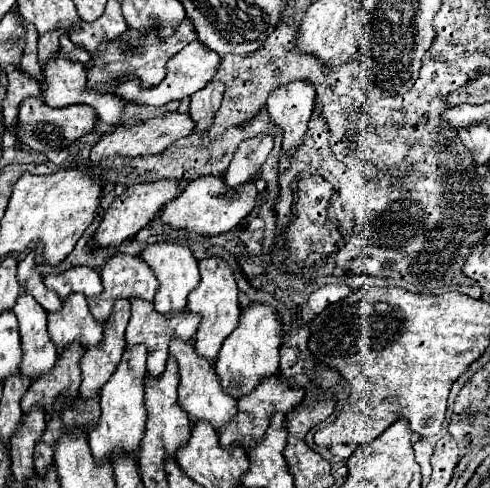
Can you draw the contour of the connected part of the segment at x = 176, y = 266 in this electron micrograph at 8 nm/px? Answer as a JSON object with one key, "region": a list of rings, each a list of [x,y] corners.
{"region":[[[154,243],[142,249],[140,257],[152,267],[158,279],[158,293],[154,297],[156,311],[162,315],[182,311],[186,307],[188,293],[198,285],[198,261],[186,245],[180,243]]]}

